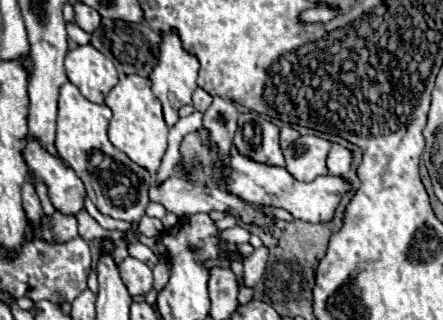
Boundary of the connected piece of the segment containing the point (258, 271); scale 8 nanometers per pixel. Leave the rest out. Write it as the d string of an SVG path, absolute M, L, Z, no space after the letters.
M258 248L244 260L244 284L246 286L254 288L258 284L258 280L264 274L264 268L266 268L266 258L268 258L268 250Z

